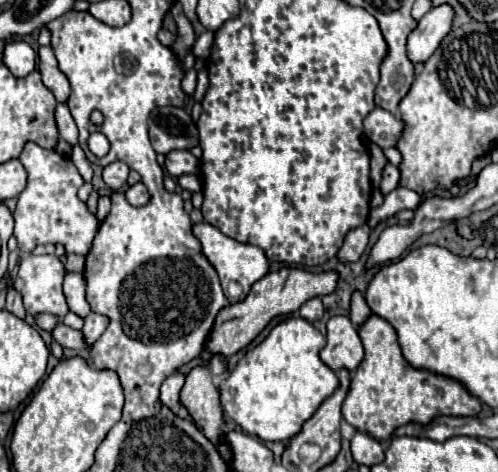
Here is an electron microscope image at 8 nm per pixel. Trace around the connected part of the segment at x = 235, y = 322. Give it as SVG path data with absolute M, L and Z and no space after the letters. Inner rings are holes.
M283 266L275 272L265 274L261 280L257 280L251 288L251 292L247 294L247 298L243 302L237 302L233 306L227 306L219 312L207 350L211 354L223 354L223 356L231 356L237 354L241 348L245 348L251 340L255 340L259 336L259 332L263 332L263 328L279 314L291 314L295 312L303 302L315 298L315 296L327 296L337 288L337 280L339 274L335 270L329 272L309 272L309 270L299 270L299 268L289 268Z

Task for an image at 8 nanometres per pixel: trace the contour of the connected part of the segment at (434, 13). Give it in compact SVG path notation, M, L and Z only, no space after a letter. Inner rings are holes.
M449 4L431 8L417 22L415 30L411 30L407 38L407 58L413 64L425 64L429 56L437 50L439 42L451 30L451 20L453 20L453 8Z

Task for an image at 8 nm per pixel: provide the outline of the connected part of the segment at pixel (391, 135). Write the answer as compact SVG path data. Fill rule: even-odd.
M379 106L373 112L369 112L369 116L363 120L363 126L365 126L367 138L381 148L395 146L395 142L401 136L401 128L403 128L401 120L395 114Z

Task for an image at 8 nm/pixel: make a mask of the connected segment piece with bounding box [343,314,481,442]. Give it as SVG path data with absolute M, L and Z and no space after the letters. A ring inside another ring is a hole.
M373 314L359 328L359 336L365 346L365 358L353 372L351 390L343 404L343 418L355 430L387 442L395 428L409 422L429 424L437 416L477 416L481 412L481 402L463 384L425 370L413 370L401 356L397 332L387 320Z

